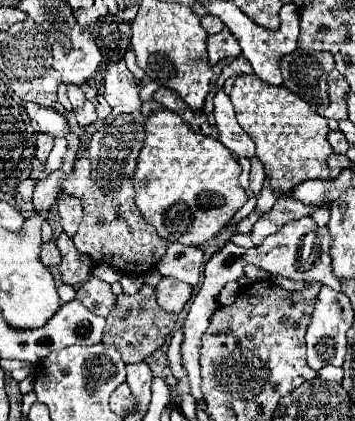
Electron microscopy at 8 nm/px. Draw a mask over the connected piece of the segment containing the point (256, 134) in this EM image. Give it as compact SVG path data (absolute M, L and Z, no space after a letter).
M238 75L230 93L240 127L256 143L256 155L270 177L274 191L290 193L306 179L328 179L330 169L326 159L332 153L328 143L328 121L320 117L306 101L288 91L258 79L256 75Z

